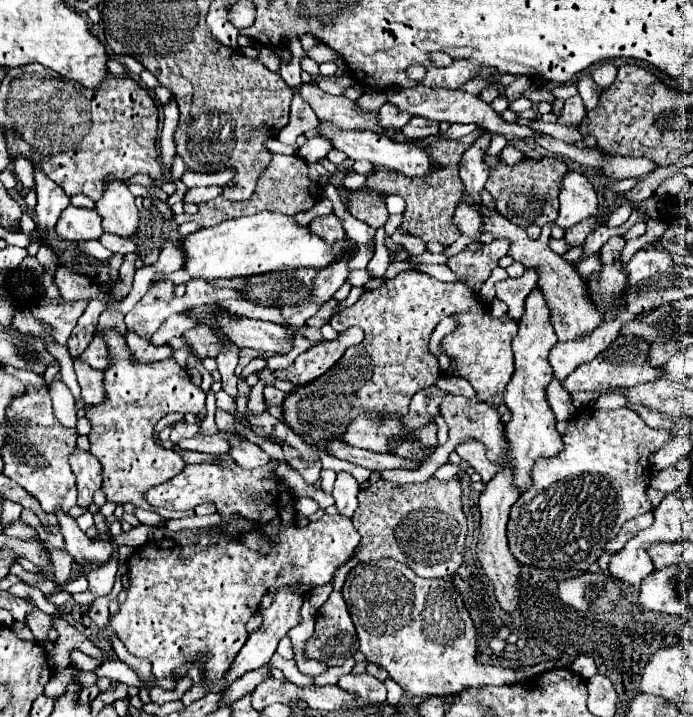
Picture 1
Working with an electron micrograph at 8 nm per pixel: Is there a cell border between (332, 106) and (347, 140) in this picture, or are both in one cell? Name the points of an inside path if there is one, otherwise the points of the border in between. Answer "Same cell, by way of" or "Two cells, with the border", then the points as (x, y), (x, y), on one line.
Two cells, with the border (320, 120), (329, 120), (329, 122), (335, 123), (338, 127), (344, 129), (371, 131), (372, 133), (377, 133), (378, 135), (385, 135), (387, 137)

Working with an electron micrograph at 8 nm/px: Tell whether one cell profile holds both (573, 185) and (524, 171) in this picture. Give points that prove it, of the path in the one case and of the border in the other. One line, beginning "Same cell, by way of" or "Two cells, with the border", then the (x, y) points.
Two cells, with the border (555, 222), (559, 215), (559, 196), (562, 188), (562, 183), (564, 177), (566, 177), (566, 175), (571, 171)

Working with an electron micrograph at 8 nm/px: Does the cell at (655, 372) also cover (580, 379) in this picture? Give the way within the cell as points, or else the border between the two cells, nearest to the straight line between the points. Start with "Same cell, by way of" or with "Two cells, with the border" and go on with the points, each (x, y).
Same cell, by way of (617, 370)

